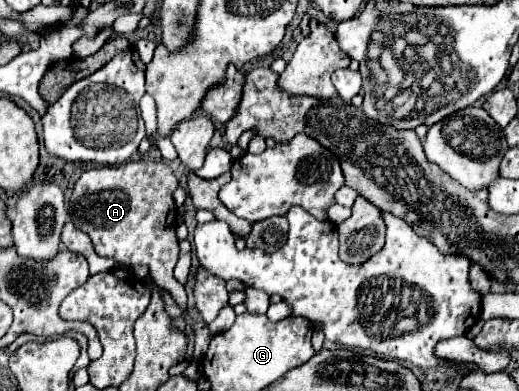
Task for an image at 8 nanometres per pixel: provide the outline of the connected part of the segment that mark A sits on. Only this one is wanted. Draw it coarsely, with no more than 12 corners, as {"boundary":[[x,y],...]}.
{"boundary":[[165,162],[91,168],[69,216],[95,252],[147,264],[187,317]]}

